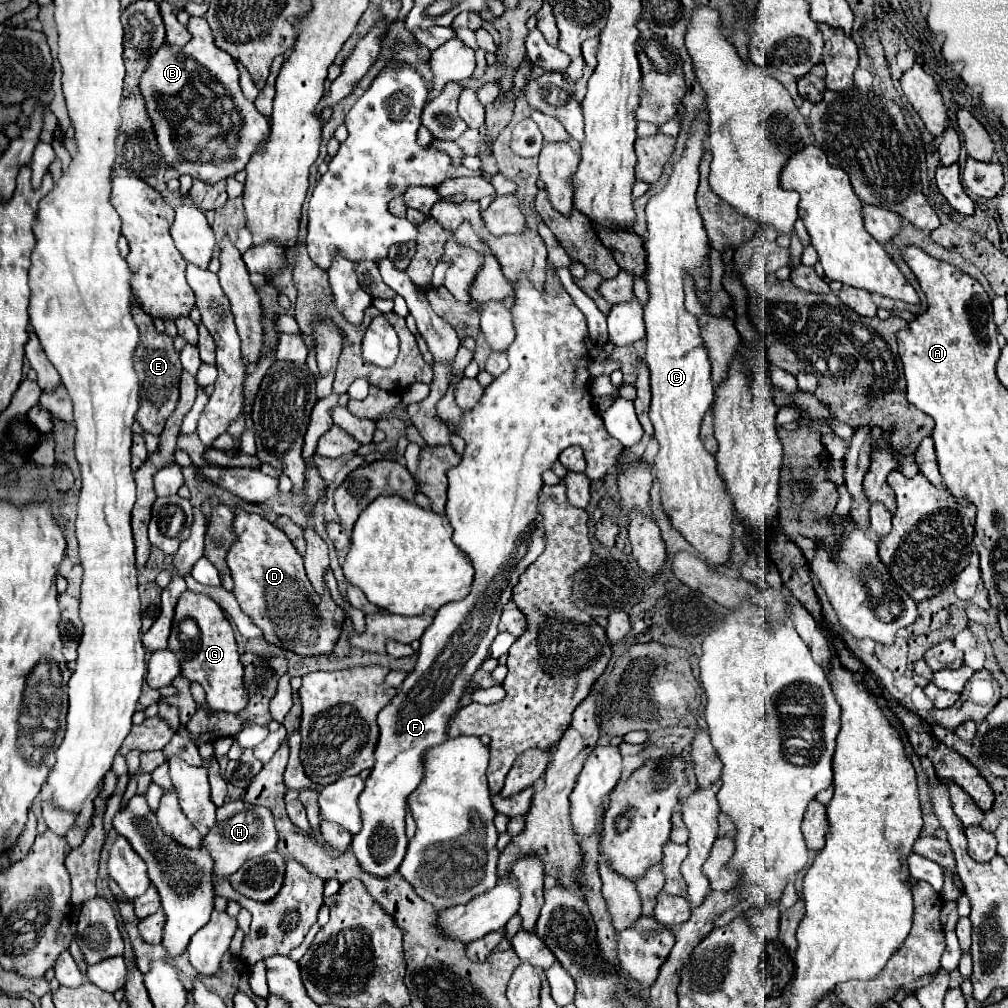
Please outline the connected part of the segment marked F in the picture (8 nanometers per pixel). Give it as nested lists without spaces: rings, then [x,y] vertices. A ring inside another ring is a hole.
[[[547,273],[545,291],[537,291],[529,279],[521,275],[515,283],[517,301],[511,309],[513,325],[515,325],[515,341],[511,343],[507,357],[509,369],[499,375],[489,387],[483,389],[481,399],[471,411],[465,411],[457,425],[445,423],[451,431],[457,431],[459,437],[465,439],[463,461],[453,467],[447,489],[447,505],[445,515],[453,527],[453,543],[471,559],[475,567],[475,581],[469,595],[461,601],[443,605],[431,627],[421,637],[419,659],[413,673],[407,675],[403,685],[399,687],[397,697],[393,697],[391,705],[387,705],[379,713],[379,729],[381,737],[375,749],[375,767],[365,783],[365,789],[359,795],[359,811],[363,827],[357,835],[353,835],[351,851],[357,857],[359,867],[365,873],[377,877],[389,877],[397,871],[405,857],[407,837],[405,837],[405,803],[407,795],[421,783],[423,779],[423,763],[421,755],[427,747],[437,745],[447,739],[449,717],[457,713],[459,697],[465,685],[471,681],[475,671],[485,661],[489,647],[495,639],[499,617],[503,607],[511,599],[513,587],[519,583],[521,573],[541,555],[545,549],[541,515],[537,511],[537,495],[543,487],[541,473],[551,469],[551,463],[559,457],[559,453],[569,445],[581,445],[587,461],[589,479],[603,479],[603,475],[617,463],[617,455],[623,451],[623,445],[613,439],[597,411],[593,409],[593,399],[589,399],[587,383],[589,371],[587,365],[591,361],[587,349],[587,321],[581,309],[573,303],[571,295],[561,287],[559,279]]]

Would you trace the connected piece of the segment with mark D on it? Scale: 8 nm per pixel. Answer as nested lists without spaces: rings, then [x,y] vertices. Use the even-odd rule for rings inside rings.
[[[237,509],[233,525],[239,537],[227,555],[227,565],[235,581],[233,593],[241,609],[251,615],[253,623],[257,623],[263,631],[267,643],[293,651],[301,657],[333,653],[347,615],[331,599],[327,585],[323,597],[319,597],[305,575],[303,557],[265,517]]]

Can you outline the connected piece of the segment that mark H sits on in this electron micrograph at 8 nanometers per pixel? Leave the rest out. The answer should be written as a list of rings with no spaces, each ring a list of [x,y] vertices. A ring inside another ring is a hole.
[[[233,801],[225,803],[217,809],[217,823],[215,827],[203,837],[201,843],[211,859],[213,859],[213,875],[217,877],[229,877],[233,871],[245,863],[245,859],[251,859],[253,855],[265,855],[269,851],[275,851],[277,845],[277,831],[273,825],[273,815],[269,813],[267,807],[251,805],[245,801]]]

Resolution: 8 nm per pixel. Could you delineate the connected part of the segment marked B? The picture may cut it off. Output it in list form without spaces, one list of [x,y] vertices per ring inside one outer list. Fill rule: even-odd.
[[[191,17],[187,23],[191,41],[183,47],[163,43],[147,63],[147,69],[139,77],[139,91],[143,95],[147,115],[153,123],[157,145],[167,161],[179,173],[187,173],[193,179],[215,185],[245,169],[251,155],[261,151],[269,137],[269,121],[255,109],[251,101],[245,99],[239,87],[239,69],[235,59],[225,51],[215,47],[209,23],[205,17]]]

